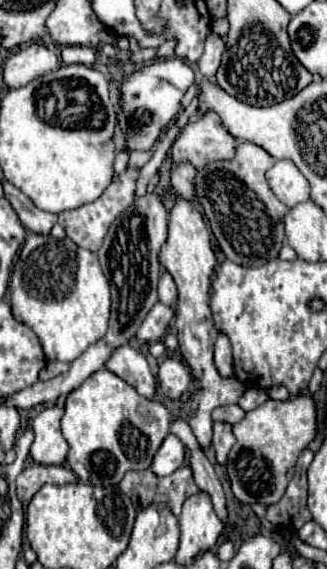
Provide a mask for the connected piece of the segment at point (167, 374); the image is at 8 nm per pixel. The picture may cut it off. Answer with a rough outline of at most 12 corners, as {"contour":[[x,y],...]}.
{"contour":[[173,358],[159,366],[165,396],[181,398],[191,384],[189,370]]}

